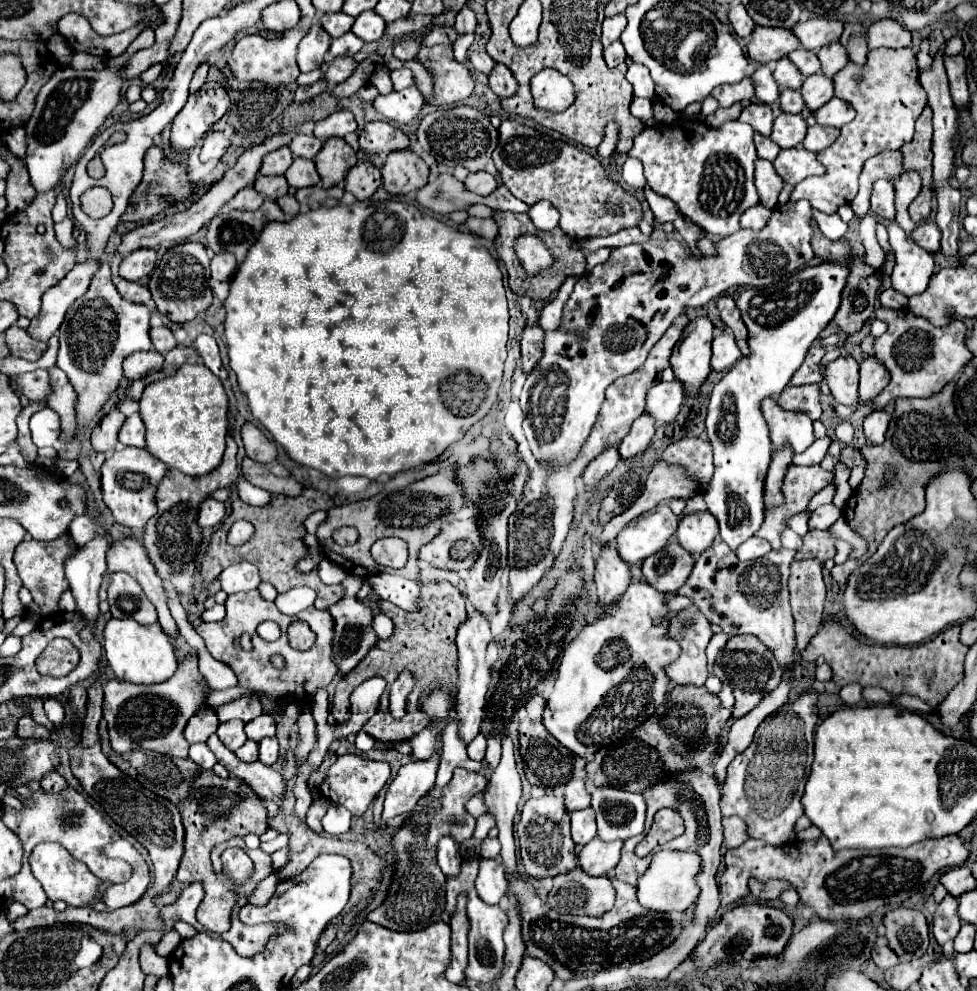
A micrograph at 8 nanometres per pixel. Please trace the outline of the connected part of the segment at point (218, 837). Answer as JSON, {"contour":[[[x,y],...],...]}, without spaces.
{"contour":[[[202,769],[194,775],[188,797],[184,797],[178,803],[178,809],[182,813],[182,823],[186,829],[186,841],[184,857],[176,873],[176,879],[180,883],[202,883],[206,891],[218,893],[224,885],[220,885],[216,873],[212,871],[210,851],[212,847],[216,847],[216,843],[230,841],[232,837],[242,837],[248,833],[262,835],[268,829],[264,801],[242,779],[220,779],[216,773]]]}

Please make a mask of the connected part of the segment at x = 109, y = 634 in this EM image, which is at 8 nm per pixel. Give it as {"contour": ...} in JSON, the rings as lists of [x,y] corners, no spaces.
{"contour":[[[110,619],[104,625],[104,651],[106,661],[112,667],[114,675],[128,683],[162,683],[176,671],[176,655],[170,639],[160,629],[158,623],[154,625],[140,625],[132,619]]]}

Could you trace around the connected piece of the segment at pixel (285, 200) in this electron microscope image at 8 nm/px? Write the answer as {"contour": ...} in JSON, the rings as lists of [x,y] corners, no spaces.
{"contour":[[[284,195],[284,197],[280,197],[278,201],[276,201],[278,205],[280,205],[280,209],[284,211],[284,213],[290,213],[290,215],[296,215],[298,213],[298,201],[292,197],[292,195]]]}

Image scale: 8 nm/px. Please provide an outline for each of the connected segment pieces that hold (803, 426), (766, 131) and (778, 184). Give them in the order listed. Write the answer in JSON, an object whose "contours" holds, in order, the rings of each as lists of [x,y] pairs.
{"contours":[[[[766,399],[762,403],[762,413],[770,427],[770,437],[772,437],[774,449],[778,449],[786,441],[790,441],[790,445],[794,447],[794,453],[802,453],[816,441],[812,421],[808,419],[808,415],[784,411],[774,399]]],[[[750,103],[748,107],[742,109],[738,119],[742,123],[752,125],[762,135],[770,135],[770,131],[772,131],[772,109],[770,109],[770,105]]],[[[756,159],[756,189],[760,195],[760,203],[768,209],[776,207],[778,193],[782,191],[782,179],[776,175],[770,161]]]]}

